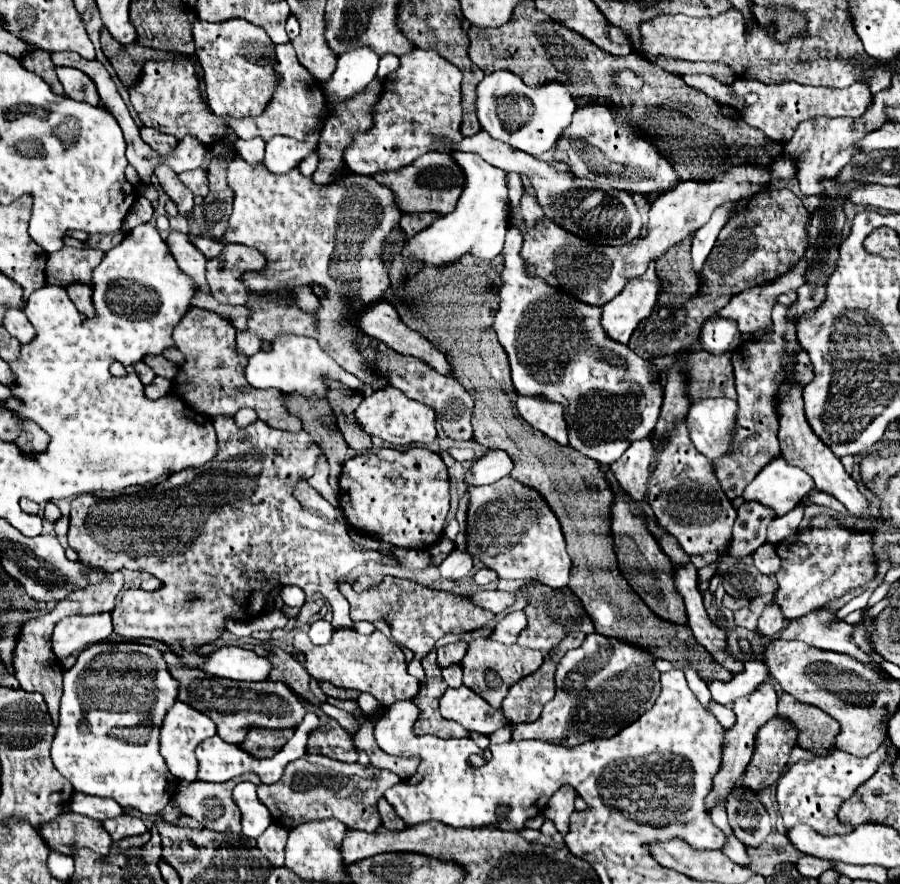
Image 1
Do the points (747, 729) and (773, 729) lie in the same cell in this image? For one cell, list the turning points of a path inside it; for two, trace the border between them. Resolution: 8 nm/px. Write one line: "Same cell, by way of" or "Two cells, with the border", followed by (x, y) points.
Two cells, with the border (740, 784), (742, 776), (745, 774), (746, 768), (752, 759), (758, 730), (768, 720), (775, 717)

